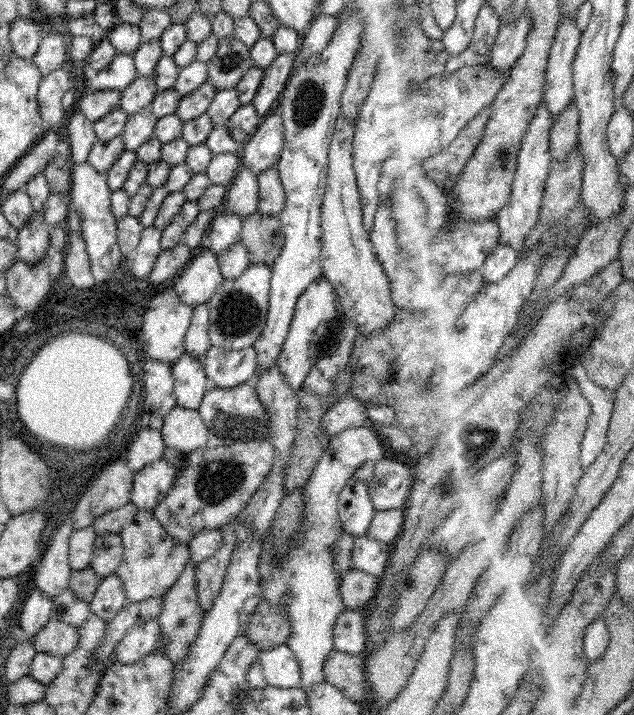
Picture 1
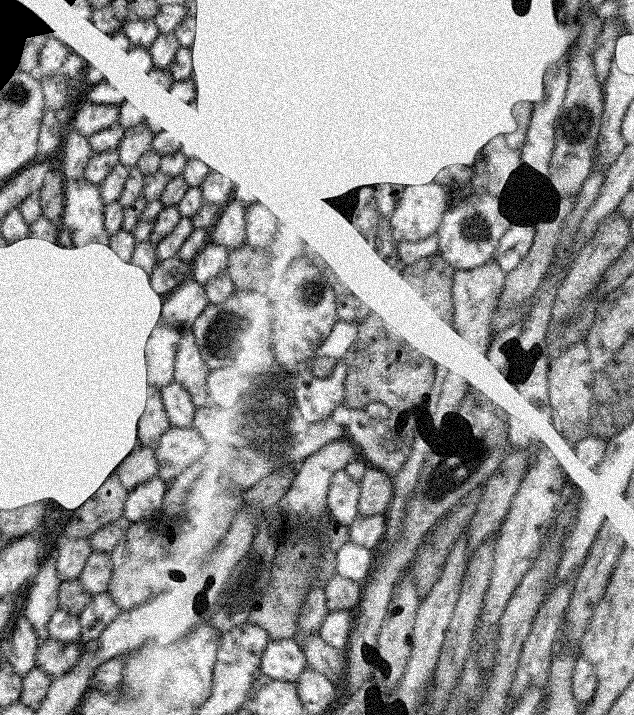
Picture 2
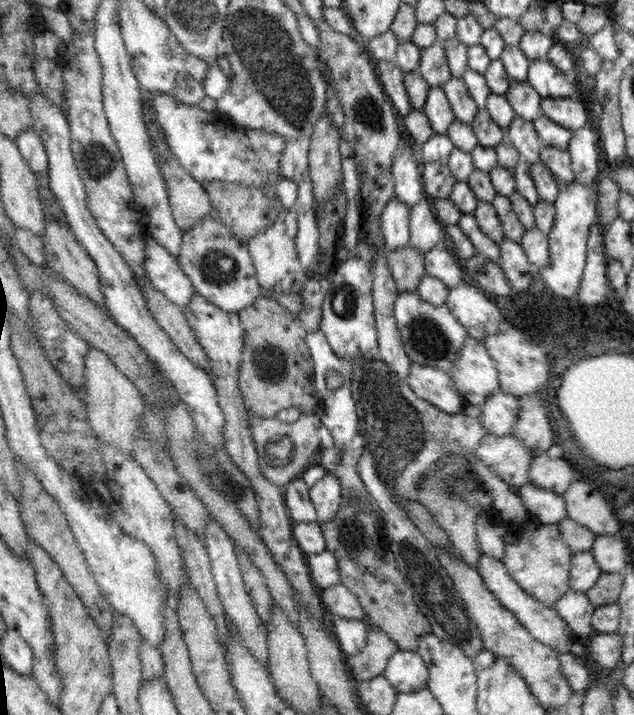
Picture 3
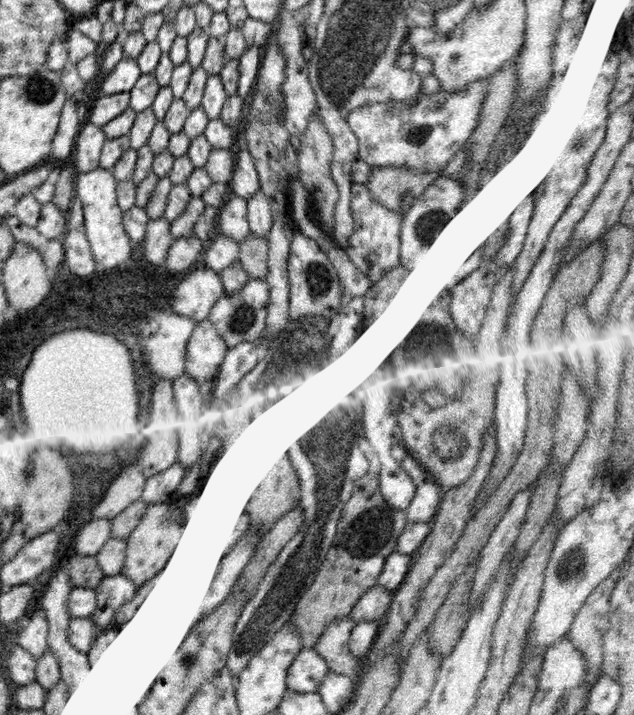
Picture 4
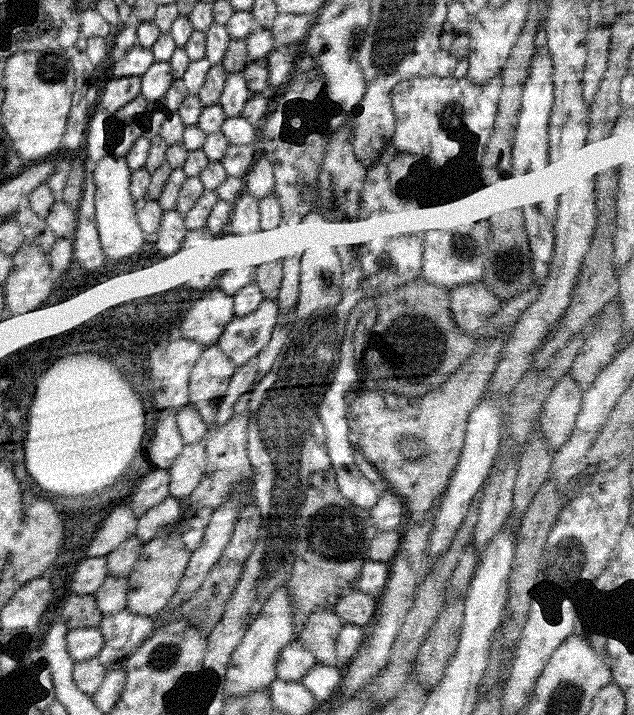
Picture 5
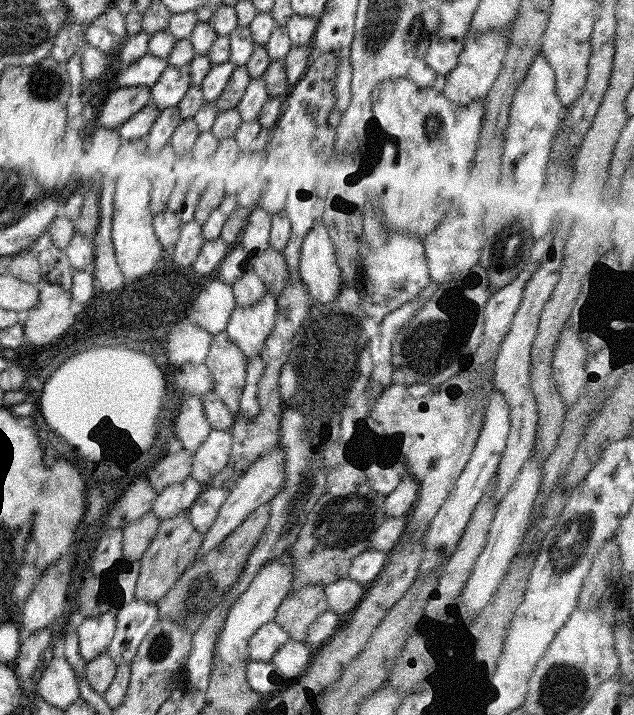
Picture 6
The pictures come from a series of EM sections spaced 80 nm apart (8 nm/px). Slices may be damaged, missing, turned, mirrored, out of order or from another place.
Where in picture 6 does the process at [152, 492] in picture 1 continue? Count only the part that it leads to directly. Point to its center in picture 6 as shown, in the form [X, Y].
[177, 499]

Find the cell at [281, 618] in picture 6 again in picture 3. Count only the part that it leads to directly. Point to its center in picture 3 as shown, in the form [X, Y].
[371, 663]

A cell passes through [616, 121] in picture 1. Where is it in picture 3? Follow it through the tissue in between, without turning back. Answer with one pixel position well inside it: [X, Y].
[30, 145]

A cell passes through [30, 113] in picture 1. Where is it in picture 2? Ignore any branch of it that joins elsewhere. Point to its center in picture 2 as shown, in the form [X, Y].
[12, 109]

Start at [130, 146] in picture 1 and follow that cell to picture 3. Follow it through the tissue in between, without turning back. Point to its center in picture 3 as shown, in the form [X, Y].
[521, 133]

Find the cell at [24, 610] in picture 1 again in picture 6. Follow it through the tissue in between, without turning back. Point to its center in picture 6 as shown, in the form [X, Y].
[59, 685]

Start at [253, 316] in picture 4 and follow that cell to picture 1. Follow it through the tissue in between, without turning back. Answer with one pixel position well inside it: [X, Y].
[239, 309]

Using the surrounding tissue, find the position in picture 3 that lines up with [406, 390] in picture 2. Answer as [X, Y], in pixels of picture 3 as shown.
[269, 404]

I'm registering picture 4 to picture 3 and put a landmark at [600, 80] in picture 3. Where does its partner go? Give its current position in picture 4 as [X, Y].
[77, 81]

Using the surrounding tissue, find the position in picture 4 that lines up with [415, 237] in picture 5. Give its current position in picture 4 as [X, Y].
[392, 232]

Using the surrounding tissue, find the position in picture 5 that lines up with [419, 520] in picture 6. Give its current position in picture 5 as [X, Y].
[410, 537]

